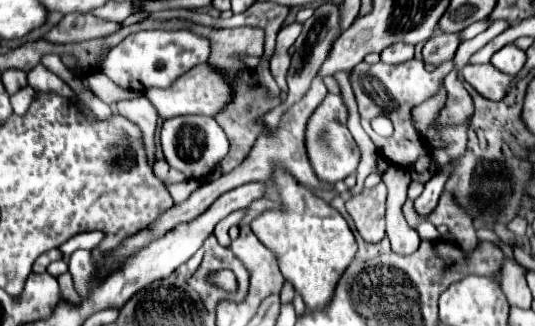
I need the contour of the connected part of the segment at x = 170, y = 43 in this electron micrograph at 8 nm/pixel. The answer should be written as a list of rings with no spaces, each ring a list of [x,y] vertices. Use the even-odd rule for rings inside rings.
[[[188,29],[144,30],[127,36],[106,56],[100,73],[105,74],[116,85],[146,91],[150,87],[170,87],[180,75],[192,67],[206,63],[210,55],[210,43],[206,37],[200,37]]]

